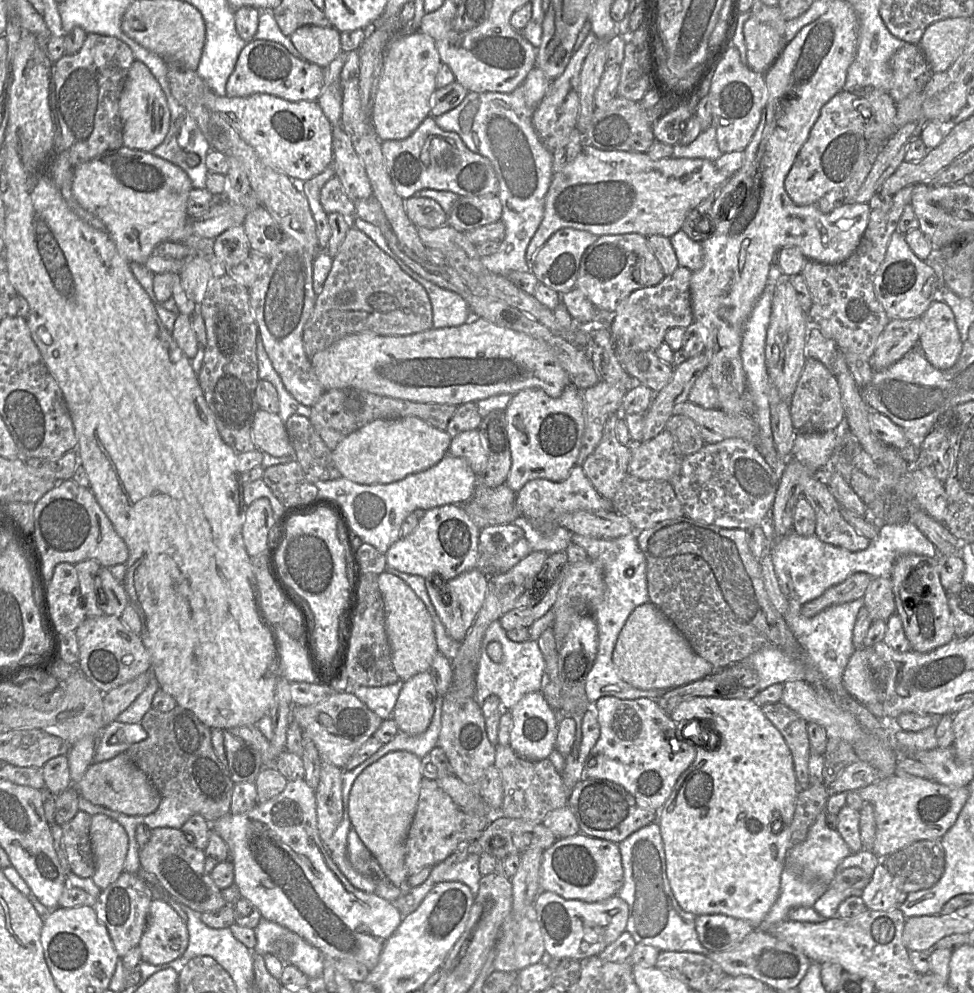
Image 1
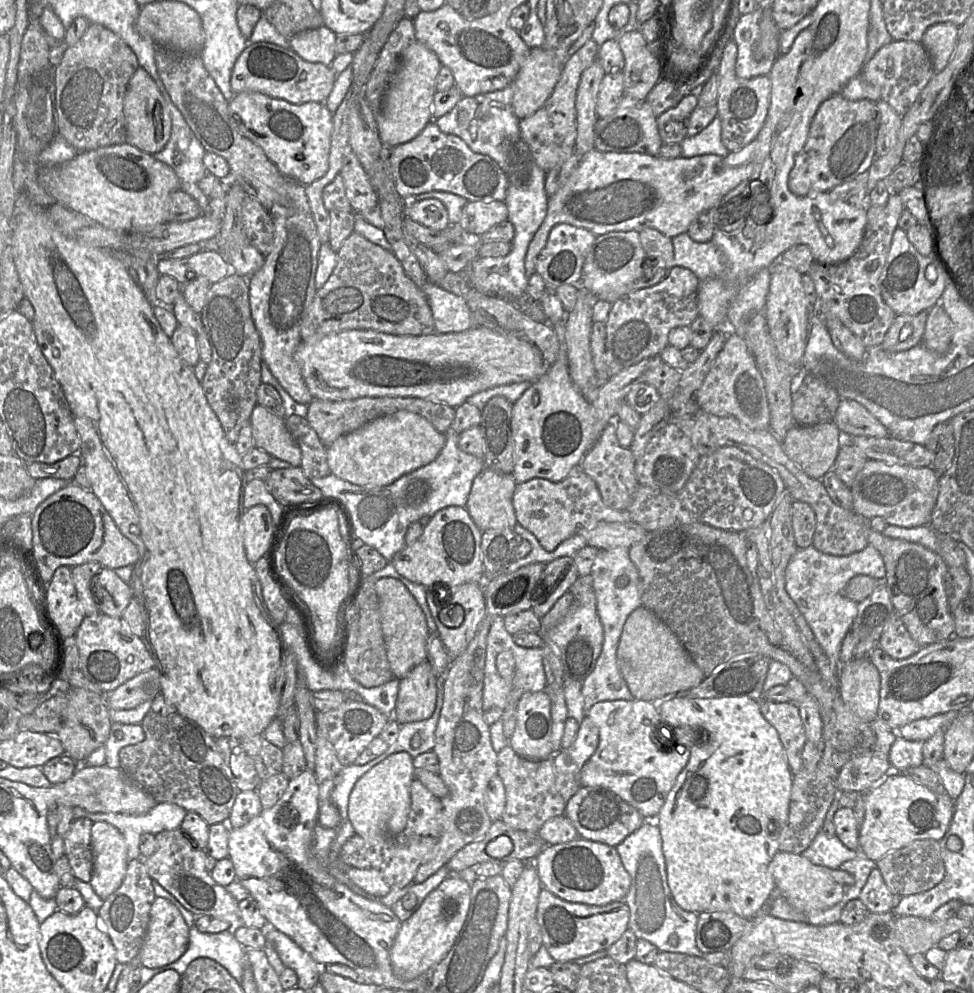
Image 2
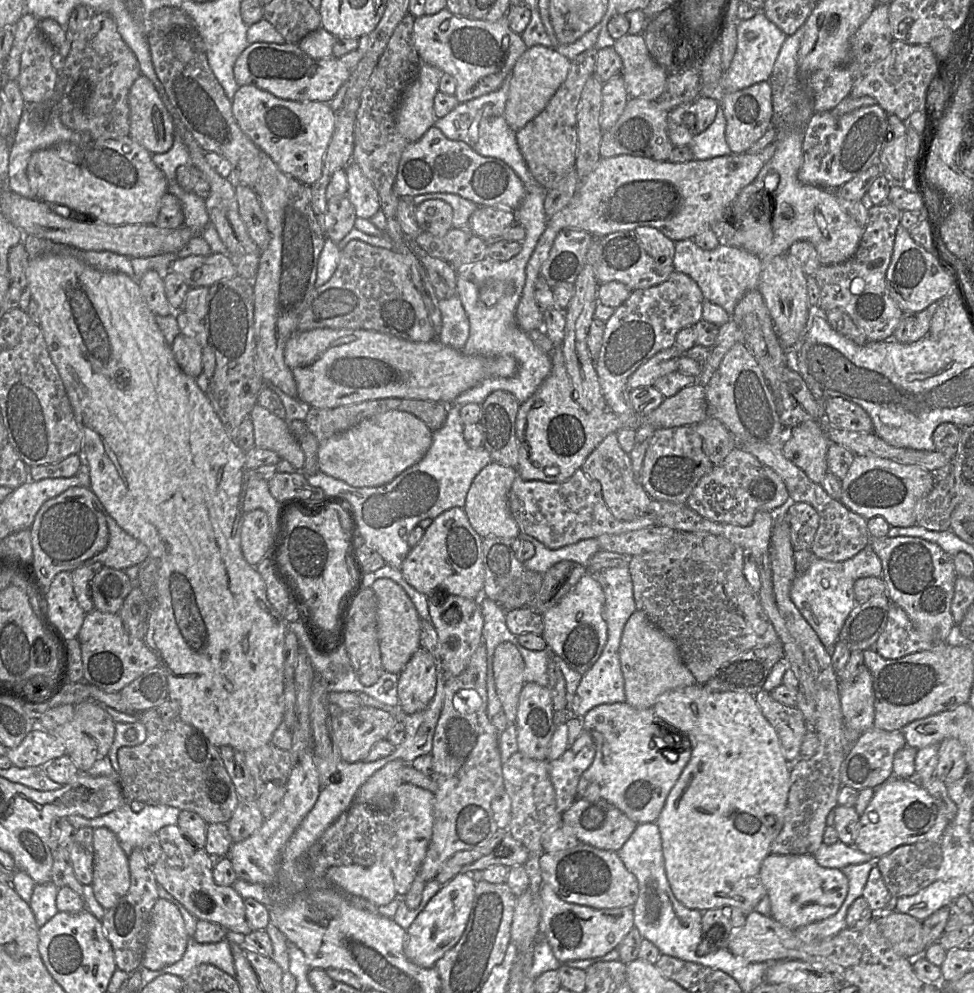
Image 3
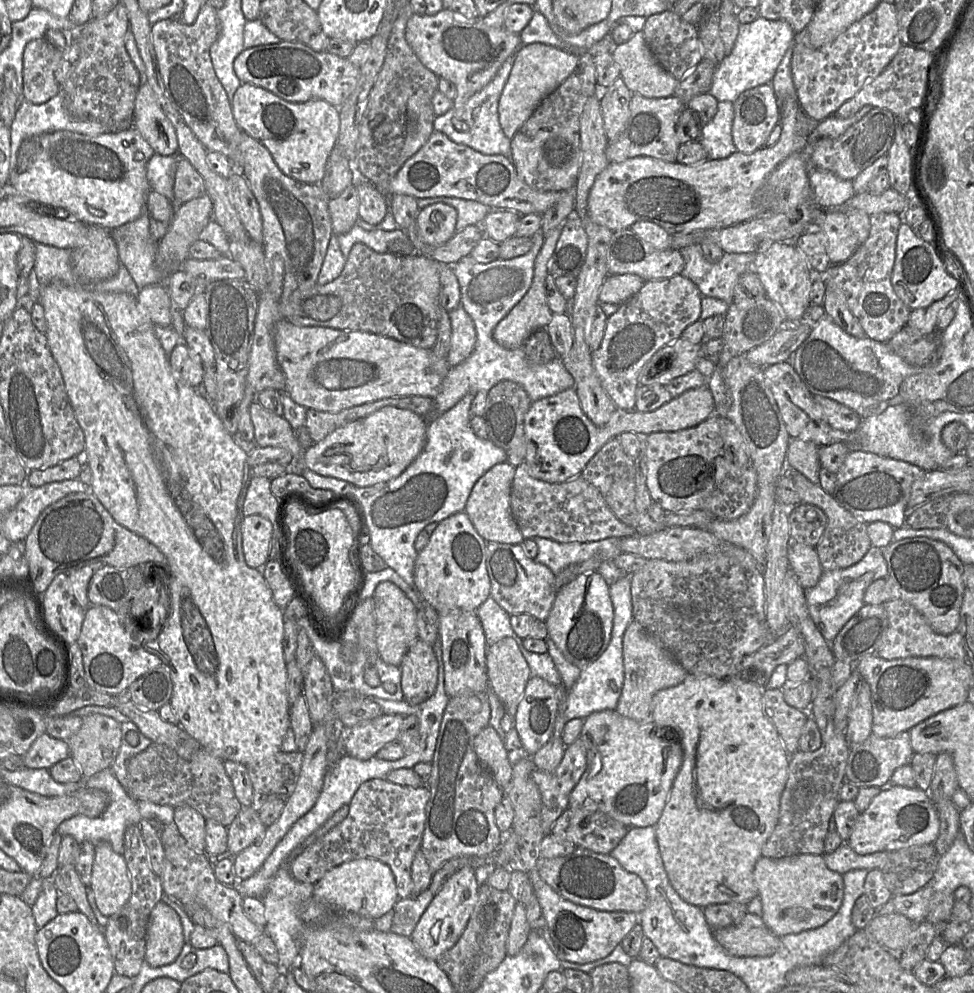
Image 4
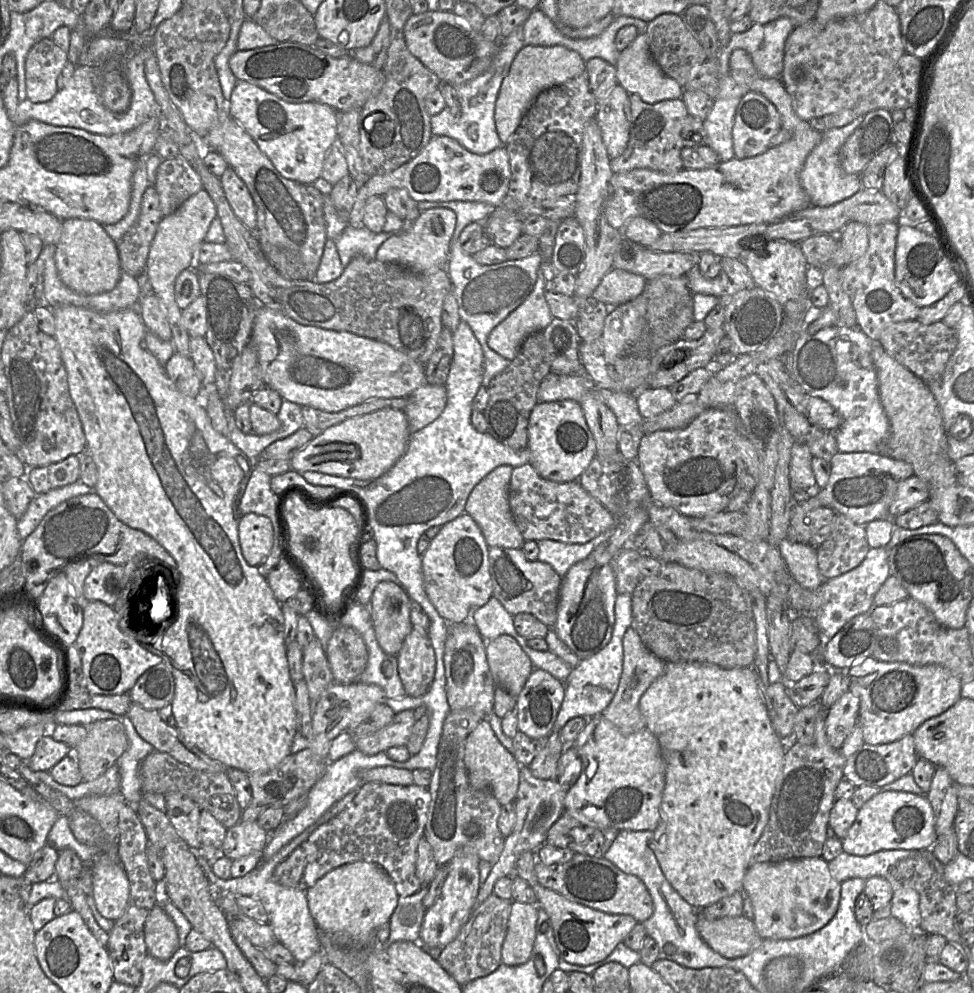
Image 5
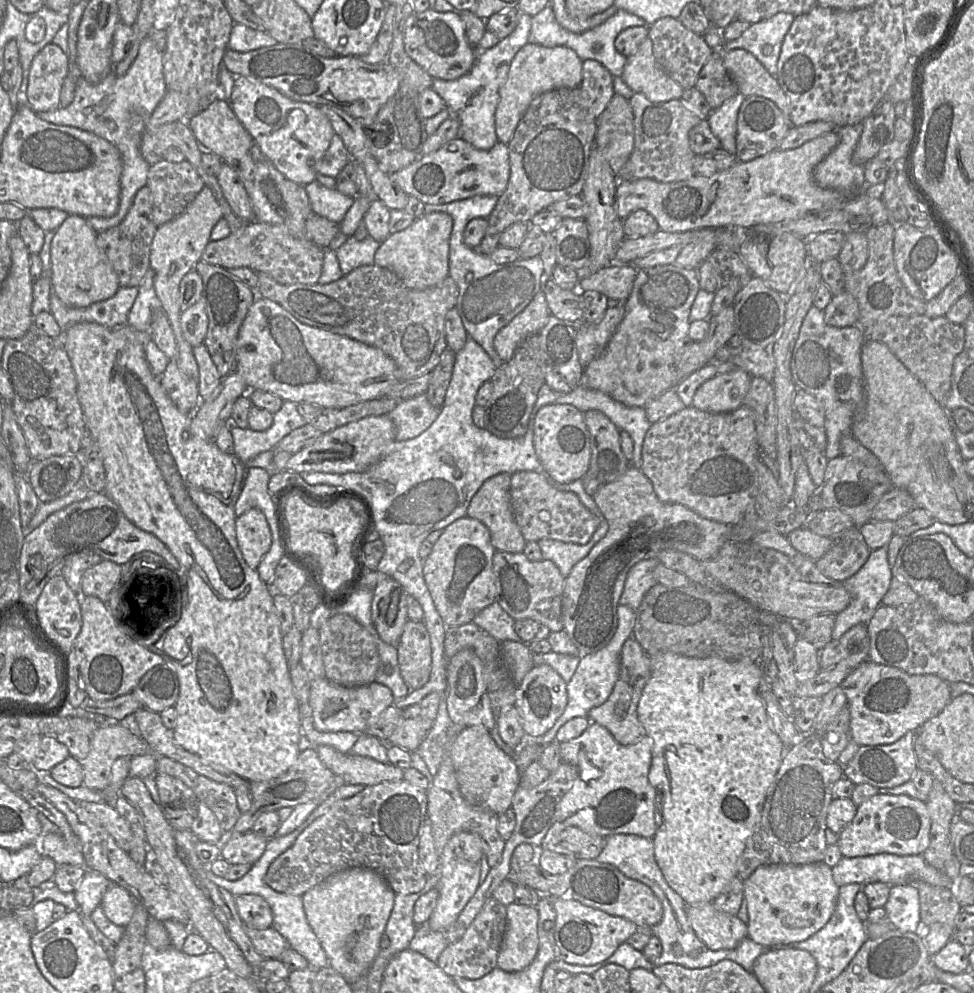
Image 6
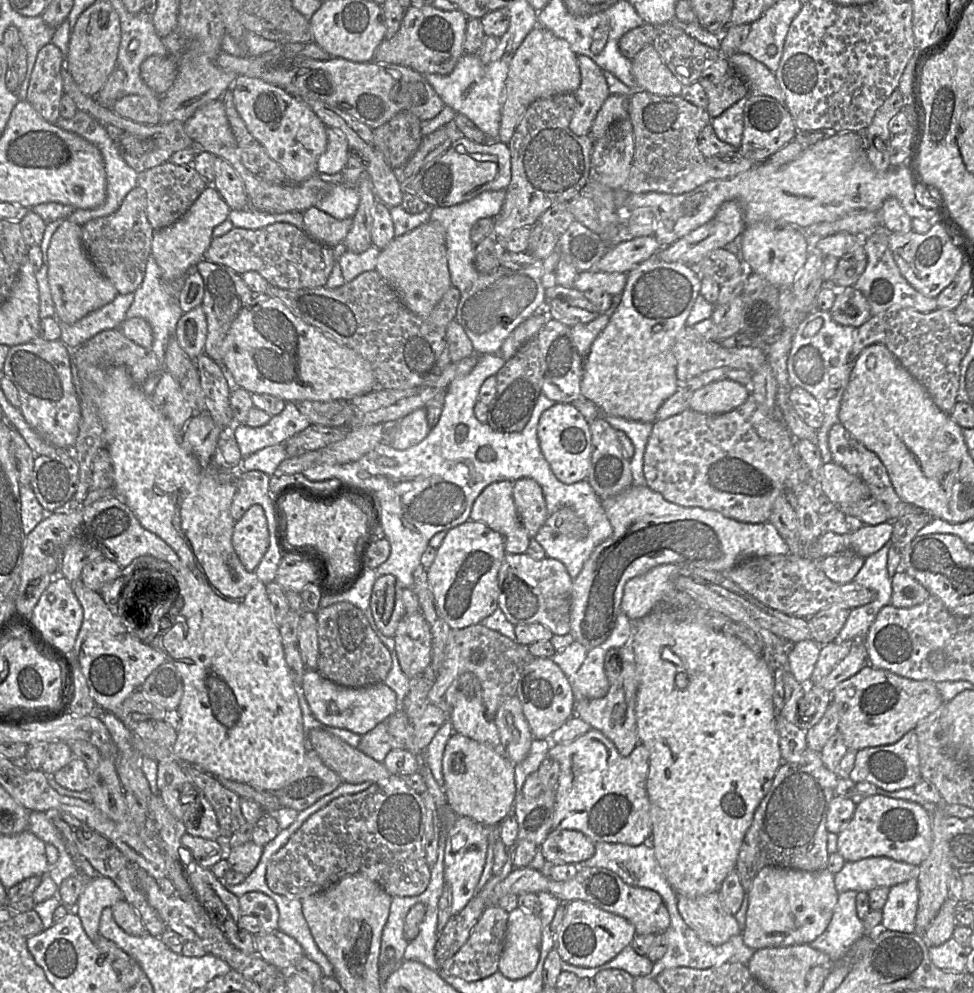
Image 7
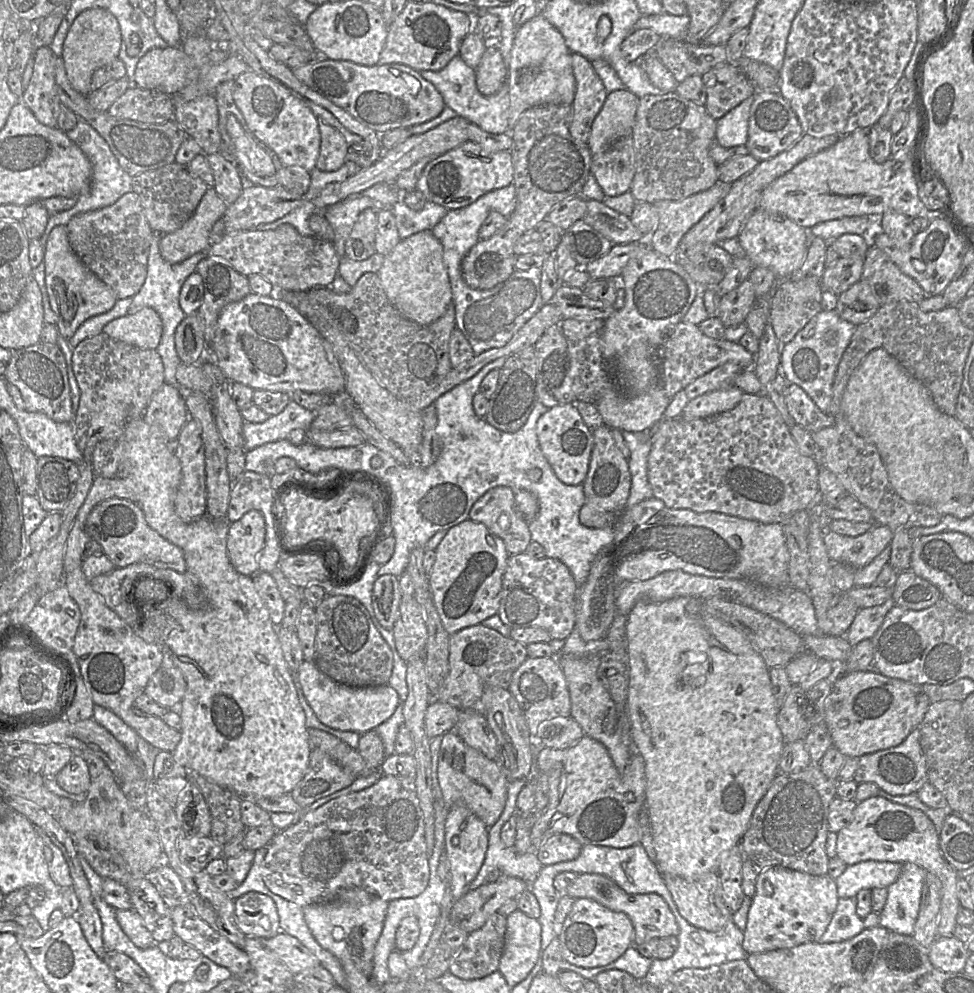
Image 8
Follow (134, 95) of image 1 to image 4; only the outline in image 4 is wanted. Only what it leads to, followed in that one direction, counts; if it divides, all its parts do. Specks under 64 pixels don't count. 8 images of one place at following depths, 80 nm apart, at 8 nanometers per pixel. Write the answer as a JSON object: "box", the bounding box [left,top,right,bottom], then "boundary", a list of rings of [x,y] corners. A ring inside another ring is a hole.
{"box":[132,82,178,156],"boundary":[[[146,82],[140,84],[135,97],[132,127],[149,143],[156,154],[169,156],[178,153],[174,127],[164,115]]]}

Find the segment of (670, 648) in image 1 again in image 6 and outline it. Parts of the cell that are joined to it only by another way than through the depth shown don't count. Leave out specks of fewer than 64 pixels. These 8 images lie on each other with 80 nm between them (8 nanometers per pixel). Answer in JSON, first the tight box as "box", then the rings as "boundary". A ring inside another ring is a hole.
{"box":[588,637,651,746],"boundary":[[[634,637],[627,639],[621,649],[620,673],[608,699],[588,713],[590,722],[605,727],[624,746],[632,745],[645,736],[645,729],[638,719],[637,707],[642,691],[651,674],[651,657],[643,650]]]}

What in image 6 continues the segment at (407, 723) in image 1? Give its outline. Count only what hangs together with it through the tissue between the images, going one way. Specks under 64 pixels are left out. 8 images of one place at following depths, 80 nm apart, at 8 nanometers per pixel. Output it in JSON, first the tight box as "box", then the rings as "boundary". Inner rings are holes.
{"box":[397,620,432,690],"boundary":[[[408,620],[397,644],[398,665],[411,690],[422,688],[429,680],[432,666],[430,635],[423,621]]]}

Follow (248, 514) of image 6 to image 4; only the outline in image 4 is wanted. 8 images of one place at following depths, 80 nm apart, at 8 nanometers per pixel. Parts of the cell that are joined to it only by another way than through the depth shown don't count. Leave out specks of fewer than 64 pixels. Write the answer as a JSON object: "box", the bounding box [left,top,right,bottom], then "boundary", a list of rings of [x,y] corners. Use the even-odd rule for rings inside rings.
{"box":[241,515,273,568],"boundary":[[[258,515],[245,516],[241,525],[242,548],[246,564],[258,568],[269,561],[273,547],[273,527],[271,522]]]}

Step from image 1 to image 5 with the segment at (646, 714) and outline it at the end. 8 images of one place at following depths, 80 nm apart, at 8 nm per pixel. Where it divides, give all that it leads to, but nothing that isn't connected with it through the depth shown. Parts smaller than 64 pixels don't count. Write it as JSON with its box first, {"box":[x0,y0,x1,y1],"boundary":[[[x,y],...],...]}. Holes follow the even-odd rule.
{"box":[564,715,665,831],"boundary":[[[602,715],[587,720],[583,730],[572,744],[577,751],[582,770],[579,778],[564,800],[564,812],[583,824],[616,830],[654,831],[660,823],[660,804],[665,787],[665,761],[656,737],[644,728],[638,732],[623,734]]]}

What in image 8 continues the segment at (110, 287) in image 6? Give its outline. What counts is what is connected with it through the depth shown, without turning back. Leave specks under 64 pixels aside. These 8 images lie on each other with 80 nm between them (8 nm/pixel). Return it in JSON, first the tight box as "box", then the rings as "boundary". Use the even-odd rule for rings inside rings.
{"box":[44,225,118,340],"boundary":[[[66,225],[51,231],[44,254],[45,284],[61,336],[69,340],[87,319],[108,312],[118,300],[113,290],[91,272],[70,247]]]}

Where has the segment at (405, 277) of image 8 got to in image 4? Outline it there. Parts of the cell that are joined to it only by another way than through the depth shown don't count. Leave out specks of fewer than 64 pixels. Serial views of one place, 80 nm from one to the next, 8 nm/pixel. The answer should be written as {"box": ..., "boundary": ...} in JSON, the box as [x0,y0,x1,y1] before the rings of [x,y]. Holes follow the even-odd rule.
{"box":[415,203,457,246],"boundary":[[[434,203],[418,211],[415,226],[420,239],[438,246],[447,242],[456,232],[457,212],[445,203]]]}

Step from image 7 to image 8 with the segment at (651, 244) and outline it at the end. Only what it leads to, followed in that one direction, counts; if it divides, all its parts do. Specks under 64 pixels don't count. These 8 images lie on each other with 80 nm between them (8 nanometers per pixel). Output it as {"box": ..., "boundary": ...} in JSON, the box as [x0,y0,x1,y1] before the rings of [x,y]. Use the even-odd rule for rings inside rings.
{"box":[584,243,638,279],"boundary":[[[638,243],[614,244],[610,251],[589,263],[584,270],[592,279],[618,278],[628,261],[636,254]]]}

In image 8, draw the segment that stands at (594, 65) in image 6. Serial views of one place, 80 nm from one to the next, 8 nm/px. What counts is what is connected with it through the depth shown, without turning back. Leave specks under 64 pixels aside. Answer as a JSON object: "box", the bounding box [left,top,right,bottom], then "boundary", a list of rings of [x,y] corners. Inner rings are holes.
{"box":[570,53,608,143],"boundary":[[[571,53],[576,91],[572,102],[570,133],[577,141],[588,143],[592,124],[600,112],[608,92],[592,63],[578,53]]]}

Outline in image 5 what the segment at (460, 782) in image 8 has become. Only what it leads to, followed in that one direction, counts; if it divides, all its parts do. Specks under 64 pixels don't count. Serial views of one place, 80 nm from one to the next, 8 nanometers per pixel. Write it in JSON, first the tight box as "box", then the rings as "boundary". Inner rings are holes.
{"box":[464,720,520,806],"boundary":[[[482,720],[468,735],[465,743],[464,762],[468,779],[476,789],[488,789],[501,806],[514,803],[520,780],[520,765],[500,743],[489,721]]]}

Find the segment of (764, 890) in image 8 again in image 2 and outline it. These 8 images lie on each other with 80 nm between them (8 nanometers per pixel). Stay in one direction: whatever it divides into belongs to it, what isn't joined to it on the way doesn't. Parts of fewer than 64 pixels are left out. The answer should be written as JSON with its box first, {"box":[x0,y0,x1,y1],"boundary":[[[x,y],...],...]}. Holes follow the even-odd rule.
{"box":[769,852,855,914],"boundary":[[[777,852],[769,864],[775,881],[775,891],[792,907],[805,914],[827,910],[841,901],[855,883],[852,874],[813,864],[801,854]]]}

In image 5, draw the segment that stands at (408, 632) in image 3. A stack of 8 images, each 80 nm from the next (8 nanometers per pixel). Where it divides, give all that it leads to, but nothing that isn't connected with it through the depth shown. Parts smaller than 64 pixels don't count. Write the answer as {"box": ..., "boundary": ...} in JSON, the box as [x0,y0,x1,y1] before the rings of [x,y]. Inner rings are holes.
{"box":[369,581,413,655],"boundary":[[[382,581],[369,604],[376,639],[388,655],[397,655],[405,638],[413,630],[411,599],[397,583]]]}

